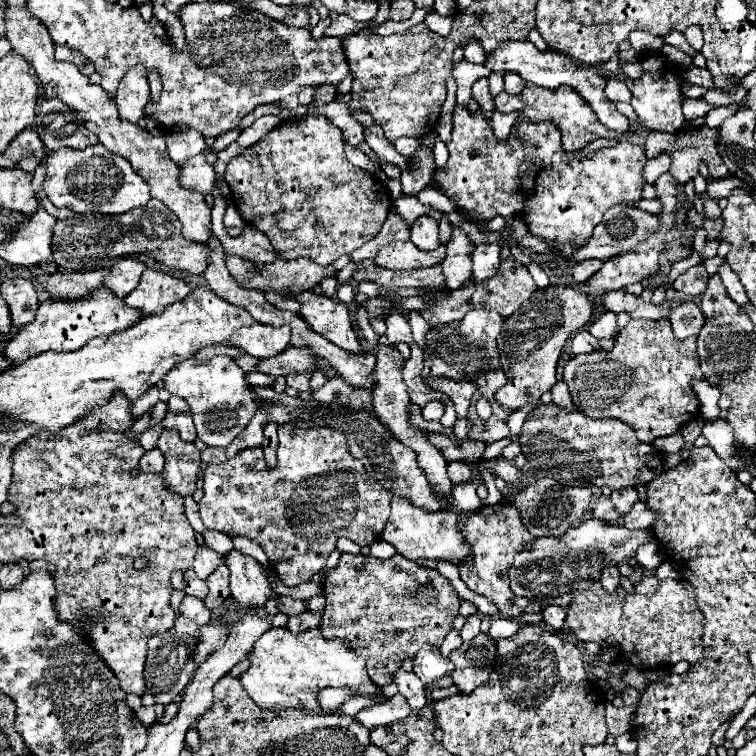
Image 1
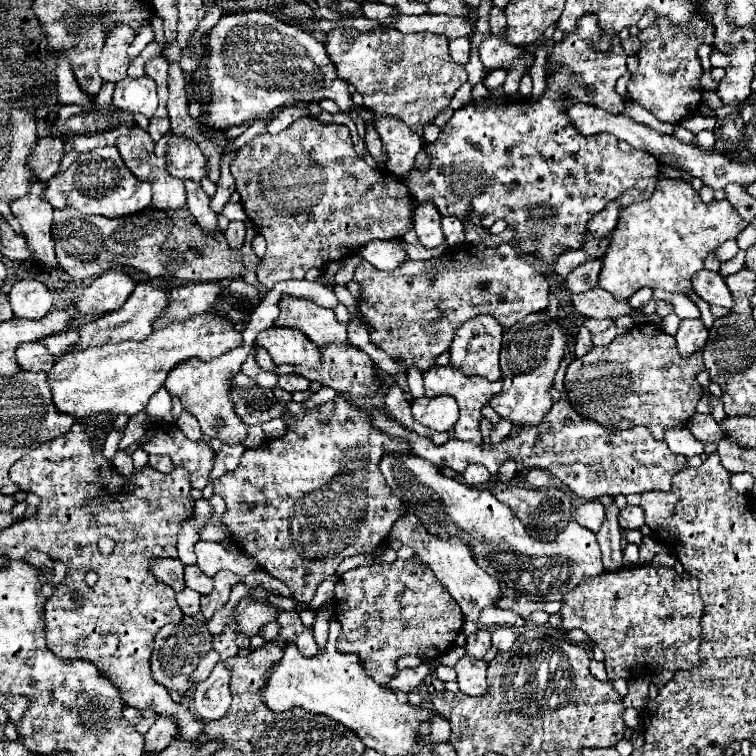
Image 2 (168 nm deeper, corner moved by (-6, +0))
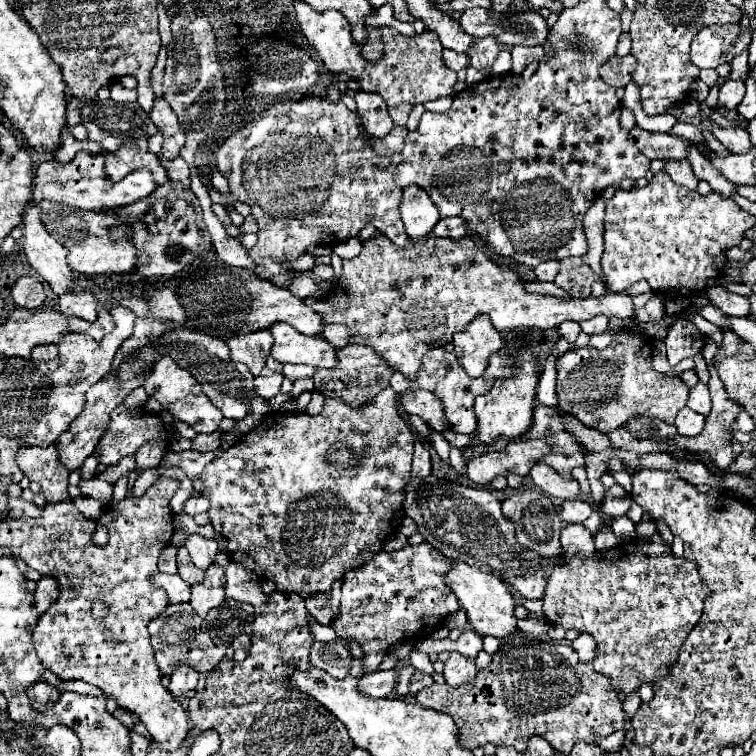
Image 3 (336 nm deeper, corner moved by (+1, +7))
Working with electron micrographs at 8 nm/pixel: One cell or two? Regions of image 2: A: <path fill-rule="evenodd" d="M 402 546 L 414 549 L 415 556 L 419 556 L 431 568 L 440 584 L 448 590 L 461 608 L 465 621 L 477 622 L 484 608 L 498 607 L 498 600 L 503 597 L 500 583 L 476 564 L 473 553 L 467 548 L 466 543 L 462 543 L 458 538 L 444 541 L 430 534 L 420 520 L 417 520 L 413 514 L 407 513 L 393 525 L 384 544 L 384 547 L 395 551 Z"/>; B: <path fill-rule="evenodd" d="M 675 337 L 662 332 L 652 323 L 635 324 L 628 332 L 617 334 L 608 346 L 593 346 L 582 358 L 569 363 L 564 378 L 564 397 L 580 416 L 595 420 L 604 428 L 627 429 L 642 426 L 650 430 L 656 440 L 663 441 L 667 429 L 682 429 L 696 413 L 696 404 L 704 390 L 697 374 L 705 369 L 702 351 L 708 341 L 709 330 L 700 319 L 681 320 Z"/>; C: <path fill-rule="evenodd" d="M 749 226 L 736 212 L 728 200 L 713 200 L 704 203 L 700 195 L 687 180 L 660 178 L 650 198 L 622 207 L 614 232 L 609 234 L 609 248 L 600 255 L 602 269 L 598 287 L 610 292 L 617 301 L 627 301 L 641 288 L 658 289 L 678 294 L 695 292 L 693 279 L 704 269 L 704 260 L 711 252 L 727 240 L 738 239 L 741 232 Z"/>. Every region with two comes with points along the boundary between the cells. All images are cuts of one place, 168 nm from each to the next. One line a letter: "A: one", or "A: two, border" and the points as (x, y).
A: one
B: two, border (675, 337), (675, 347), (681, 355), (687, 356), (695, 351), (701, 351)
C: one

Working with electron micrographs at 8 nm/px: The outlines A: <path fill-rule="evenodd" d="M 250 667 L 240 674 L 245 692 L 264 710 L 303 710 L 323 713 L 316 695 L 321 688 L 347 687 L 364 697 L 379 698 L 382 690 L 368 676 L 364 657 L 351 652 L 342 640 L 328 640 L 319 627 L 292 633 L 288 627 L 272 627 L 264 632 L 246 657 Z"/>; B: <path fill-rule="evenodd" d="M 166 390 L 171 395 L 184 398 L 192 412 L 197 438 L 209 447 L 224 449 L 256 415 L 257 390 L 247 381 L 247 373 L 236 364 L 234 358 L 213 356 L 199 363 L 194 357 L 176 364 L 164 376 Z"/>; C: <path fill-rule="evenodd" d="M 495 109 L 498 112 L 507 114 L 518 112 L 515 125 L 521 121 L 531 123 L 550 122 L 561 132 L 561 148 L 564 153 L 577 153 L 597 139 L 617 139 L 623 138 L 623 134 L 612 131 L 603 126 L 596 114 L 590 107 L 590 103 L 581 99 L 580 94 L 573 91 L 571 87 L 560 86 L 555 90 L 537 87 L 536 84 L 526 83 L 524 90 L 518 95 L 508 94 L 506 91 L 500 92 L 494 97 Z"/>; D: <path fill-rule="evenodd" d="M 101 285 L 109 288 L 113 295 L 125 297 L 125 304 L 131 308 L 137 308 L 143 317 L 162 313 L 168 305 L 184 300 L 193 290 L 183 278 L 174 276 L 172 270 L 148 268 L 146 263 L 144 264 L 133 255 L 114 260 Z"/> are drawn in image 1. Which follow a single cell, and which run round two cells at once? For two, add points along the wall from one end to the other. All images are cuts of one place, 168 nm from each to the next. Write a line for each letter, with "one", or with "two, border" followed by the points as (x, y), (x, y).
A: one
B: one
C: one
D: two, border (146, 266), (139, 282), (124, 296)

